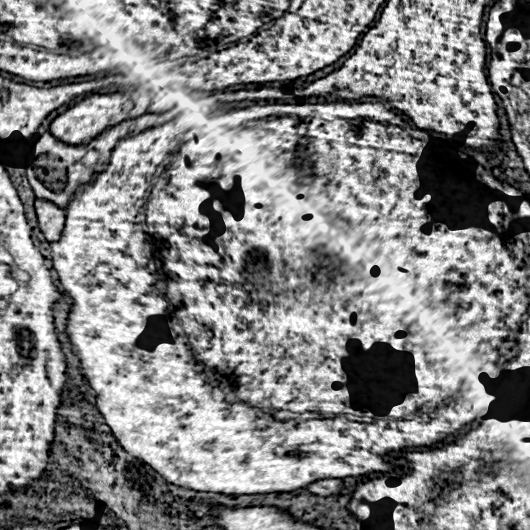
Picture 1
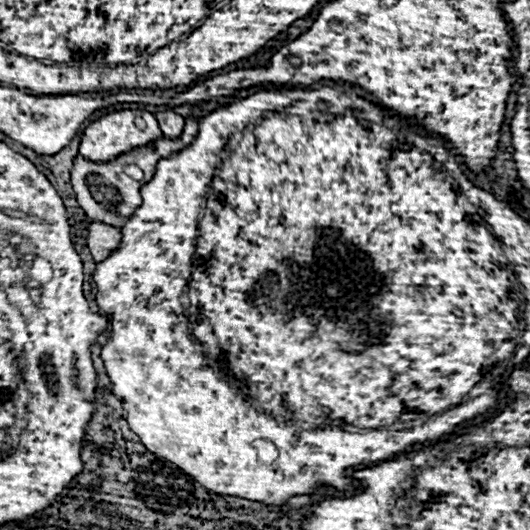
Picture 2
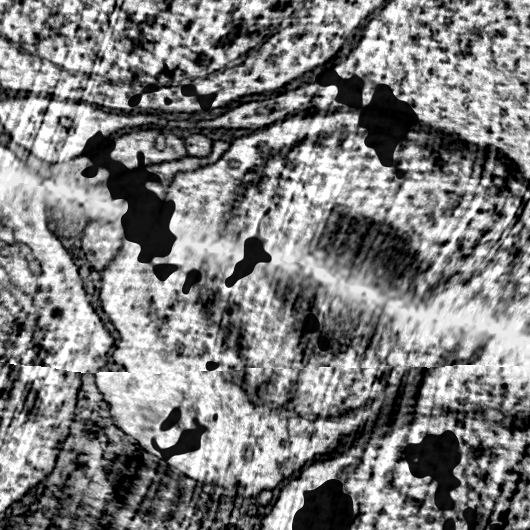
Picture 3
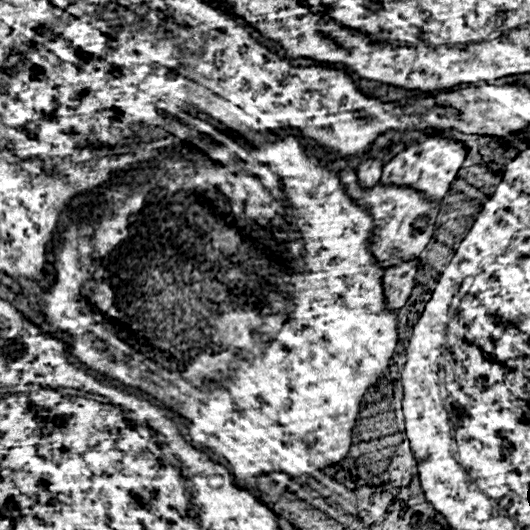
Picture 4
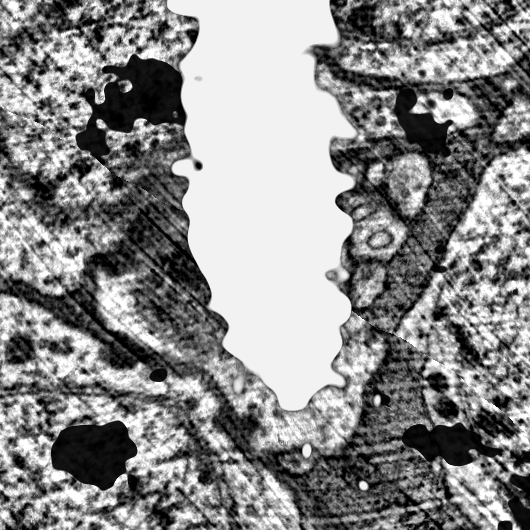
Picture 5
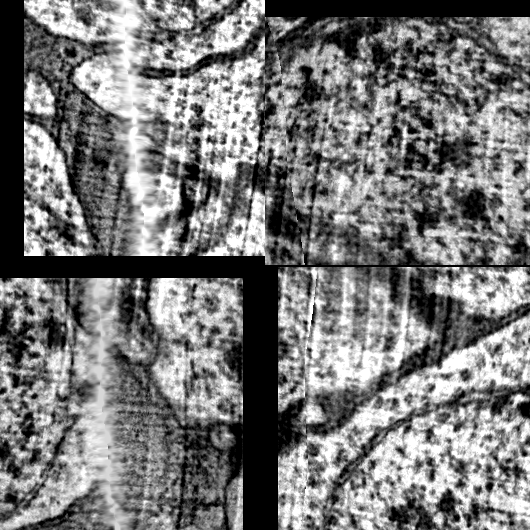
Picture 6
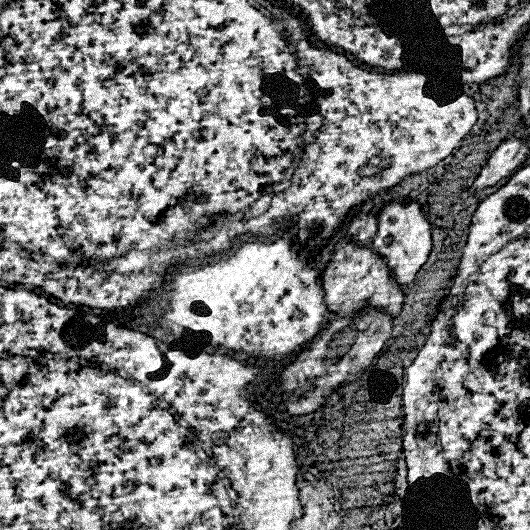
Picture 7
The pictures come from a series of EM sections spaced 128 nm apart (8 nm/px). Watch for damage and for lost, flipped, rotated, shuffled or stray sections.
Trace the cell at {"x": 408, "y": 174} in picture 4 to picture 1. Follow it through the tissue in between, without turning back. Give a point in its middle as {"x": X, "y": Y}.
{"x": 91, "y": 117}

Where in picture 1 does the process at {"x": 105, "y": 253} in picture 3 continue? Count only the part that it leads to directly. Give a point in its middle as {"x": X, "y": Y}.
{"x": 50, "y": 220}

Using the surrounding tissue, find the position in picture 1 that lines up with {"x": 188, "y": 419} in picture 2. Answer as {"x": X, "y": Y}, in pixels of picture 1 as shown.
{"x": 176, "y": 417}

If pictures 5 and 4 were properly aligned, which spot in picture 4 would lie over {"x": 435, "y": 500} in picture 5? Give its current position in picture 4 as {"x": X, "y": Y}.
{"x": 403, "y": 498}

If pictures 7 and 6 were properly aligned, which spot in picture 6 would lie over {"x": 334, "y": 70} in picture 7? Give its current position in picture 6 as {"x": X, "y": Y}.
{"x": 219, "y": 70}

